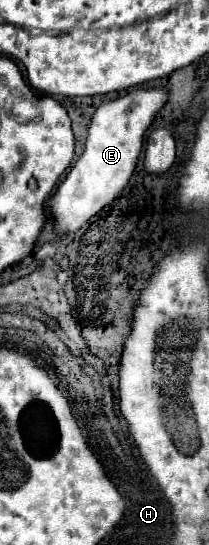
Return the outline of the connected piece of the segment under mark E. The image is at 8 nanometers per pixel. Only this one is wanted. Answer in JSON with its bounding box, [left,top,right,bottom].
[50,86,168,234]

